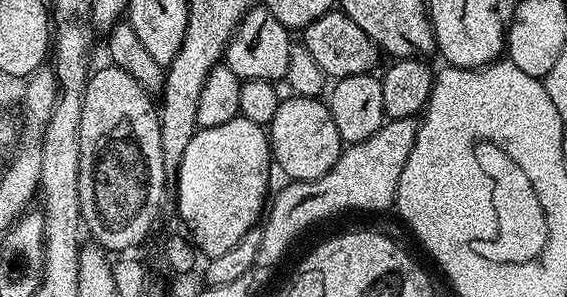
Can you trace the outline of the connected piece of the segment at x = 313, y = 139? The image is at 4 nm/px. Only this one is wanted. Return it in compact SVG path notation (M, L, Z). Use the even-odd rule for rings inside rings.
M293 94L282 99L279 110L275 110L275 118L271 118L267 125L267 132L273 143L273 156L289 180L323 178L323 174L335 166L343 151L335 118L331 118L328 103L321 98Z

